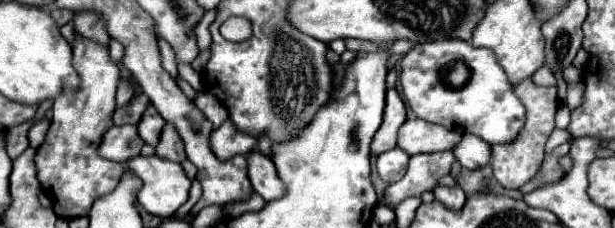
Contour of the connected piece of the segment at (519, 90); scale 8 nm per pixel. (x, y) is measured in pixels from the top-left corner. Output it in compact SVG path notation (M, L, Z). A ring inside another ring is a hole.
M528 78L528 80L520 82L514 88L514 92L526 108L526 124L520 130L520 136L516 140L512 140L510 144L494 144L492 146L492 158L490 158L494 178L504 188L522 188L538 172L538 160L544 158L544 144L554 130L554 114L558 110L558 96L556 96L554 86L550 86L550 88L536 86Z

